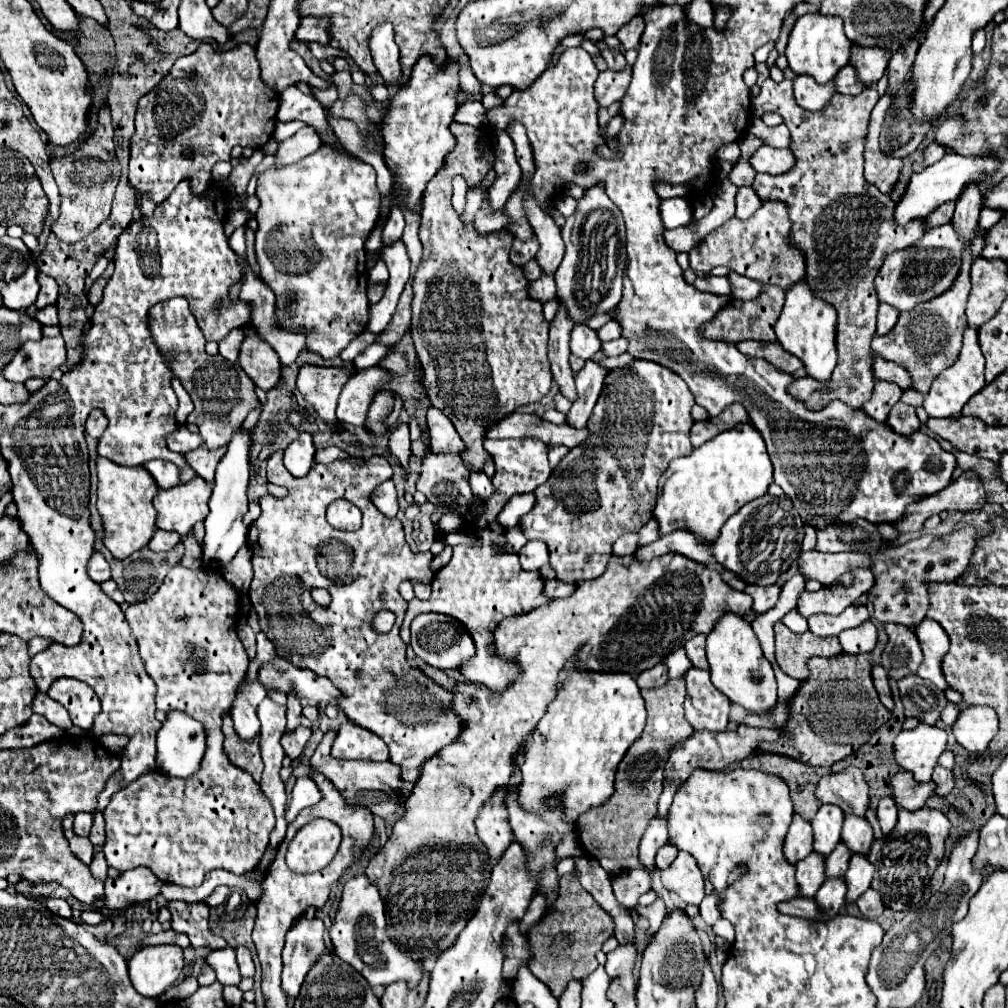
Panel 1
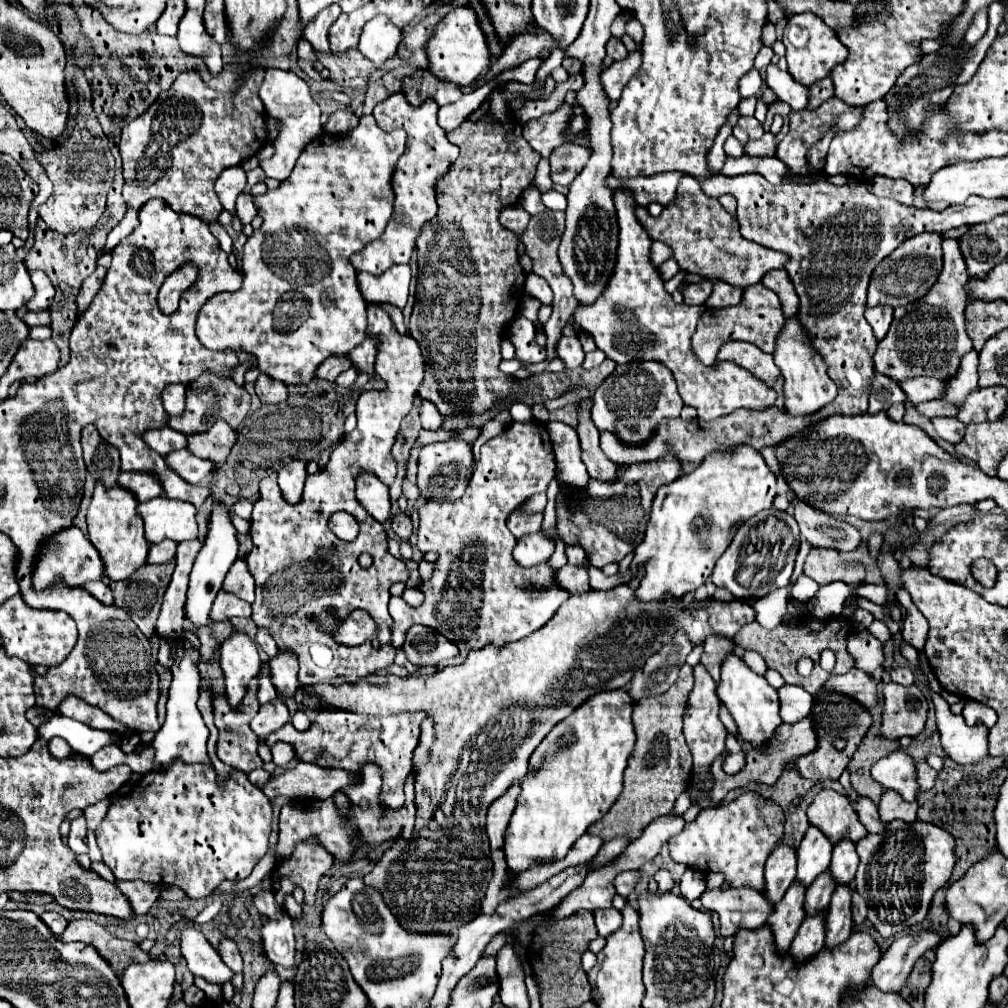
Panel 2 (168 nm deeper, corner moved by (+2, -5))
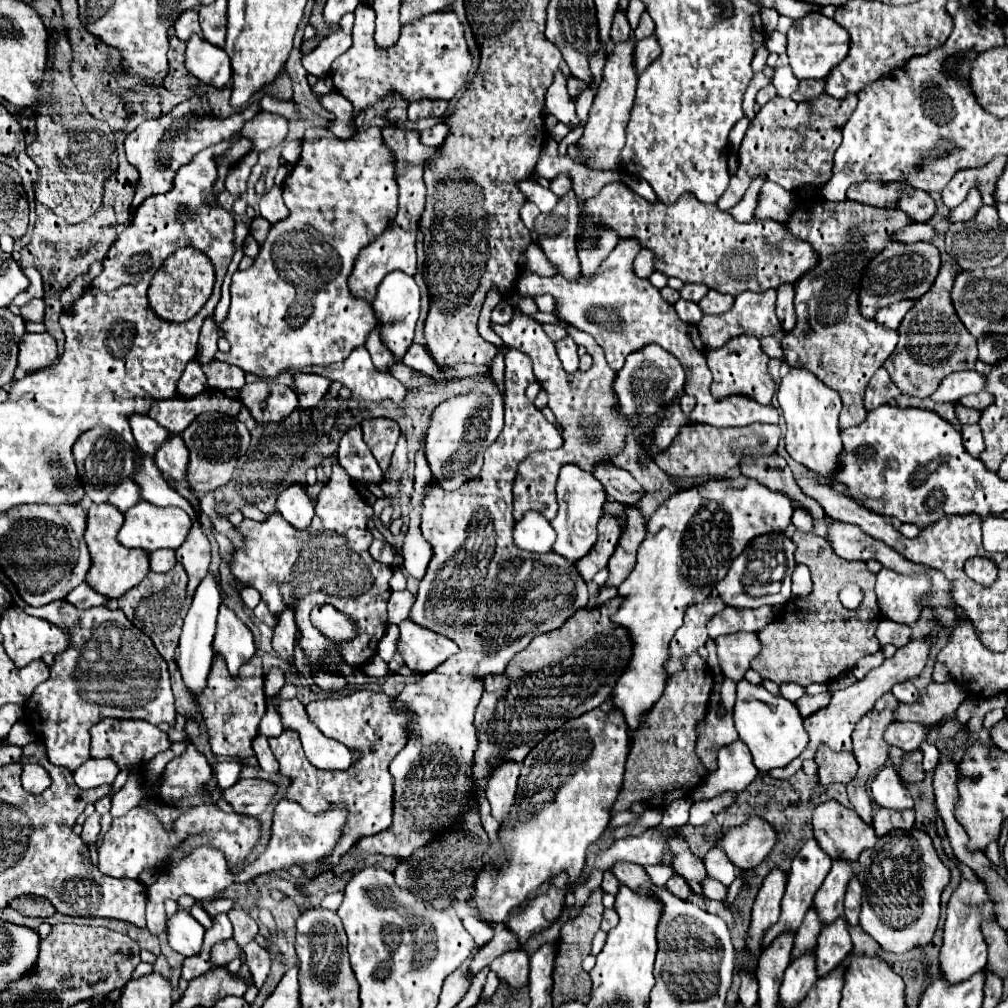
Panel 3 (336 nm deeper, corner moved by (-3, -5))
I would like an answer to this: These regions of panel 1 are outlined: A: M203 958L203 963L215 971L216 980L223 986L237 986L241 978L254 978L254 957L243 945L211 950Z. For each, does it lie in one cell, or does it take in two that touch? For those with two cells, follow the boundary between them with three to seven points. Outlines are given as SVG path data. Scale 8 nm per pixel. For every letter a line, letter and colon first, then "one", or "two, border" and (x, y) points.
A: two, border (235, 948), (235, 958), (241, 977)

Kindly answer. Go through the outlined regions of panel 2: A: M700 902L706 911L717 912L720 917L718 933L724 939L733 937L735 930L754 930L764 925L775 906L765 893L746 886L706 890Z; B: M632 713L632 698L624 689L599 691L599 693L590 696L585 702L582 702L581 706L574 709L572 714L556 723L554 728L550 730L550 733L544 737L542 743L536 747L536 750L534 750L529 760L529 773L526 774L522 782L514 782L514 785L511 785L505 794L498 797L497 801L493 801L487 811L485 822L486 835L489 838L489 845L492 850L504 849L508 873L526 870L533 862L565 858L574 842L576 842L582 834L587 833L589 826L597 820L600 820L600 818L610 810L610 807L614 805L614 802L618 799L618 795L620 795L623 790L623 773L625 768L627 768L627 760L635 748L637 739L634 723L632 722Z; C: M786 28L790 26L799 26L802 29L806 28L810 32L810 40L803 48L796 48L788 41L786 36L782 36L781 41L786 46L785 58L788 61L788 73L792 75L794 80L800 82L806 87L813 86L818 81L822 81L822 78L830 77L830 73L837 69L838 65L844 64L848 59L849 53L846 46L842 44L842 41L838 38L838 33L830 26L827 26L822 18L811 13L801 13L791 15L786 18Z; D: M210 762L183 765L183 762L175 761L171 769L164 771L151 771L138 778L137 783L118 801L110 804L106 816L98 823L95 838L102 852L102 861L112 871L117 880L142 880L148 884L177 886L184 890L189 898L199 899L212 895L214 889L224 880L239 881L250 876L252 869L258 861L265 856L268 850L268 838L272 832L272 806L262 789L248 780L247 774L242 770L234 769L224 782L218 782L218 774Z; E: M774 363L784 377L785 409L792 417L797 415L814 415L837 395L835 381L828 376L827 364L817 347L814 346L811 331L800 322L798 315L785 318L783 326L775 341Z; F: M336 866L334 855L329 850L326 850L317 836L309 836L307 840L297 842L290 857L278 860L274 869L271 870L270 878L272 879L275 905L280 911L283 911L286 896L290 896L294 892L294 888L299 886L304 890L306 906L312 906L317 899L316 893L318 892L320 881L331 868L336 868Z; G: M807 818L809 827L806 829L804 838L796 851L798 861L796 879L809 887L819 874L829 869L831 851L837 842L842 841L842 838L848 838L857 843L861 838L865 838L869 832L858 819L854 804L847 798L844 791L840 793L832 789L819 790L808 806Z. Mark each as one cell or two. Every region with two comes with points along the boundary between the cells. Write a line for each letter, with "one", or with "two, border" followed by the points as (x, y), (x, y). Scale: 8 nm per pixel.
A: one
B: two, border (519, 783), (520, 792), (504, 832), (503, 848)
C: one
D: one
E: one
F: one
G: two, border (809, 825), (816, 825), (833, 845)

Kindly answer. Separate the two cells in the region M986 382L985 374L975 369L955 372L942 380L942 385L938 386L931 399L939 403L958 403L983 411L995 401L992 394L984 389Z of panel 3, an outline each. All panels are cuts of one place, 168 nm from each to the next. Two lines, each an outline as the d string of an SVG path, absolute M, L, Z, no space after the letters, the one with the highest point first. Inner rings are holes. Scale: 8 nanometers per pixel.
M969 369L949 374L942 380L931 399L935 402L958 403L959 398L968 394L977 394L985 388L987 377L978 370Z
M983 389L977 394L968 394L959 398L958 404L983 411L989 405L992 405L993 401L995 401L995 398L992 398L992 394L987 393L987 390Z

